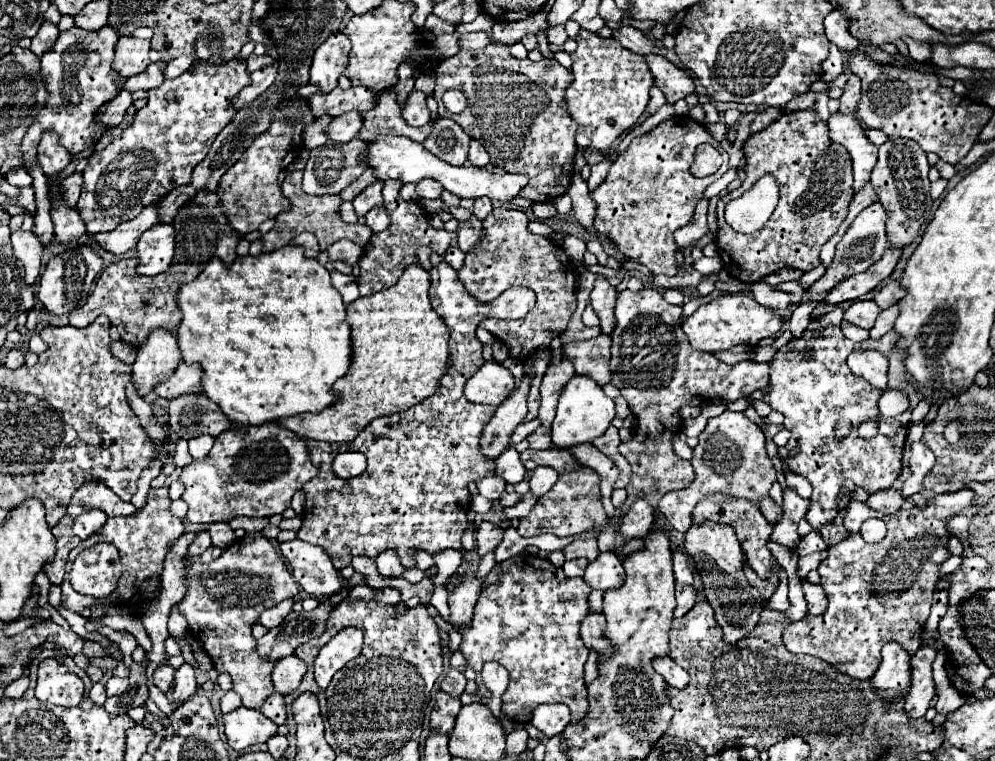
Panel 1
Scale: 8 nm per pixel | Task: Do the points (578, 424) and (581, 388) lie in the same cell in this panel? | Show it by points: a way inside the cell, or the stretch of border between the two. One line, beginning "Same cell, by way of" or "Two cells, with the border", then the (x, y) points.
Same cell, by way of (577, 406)

